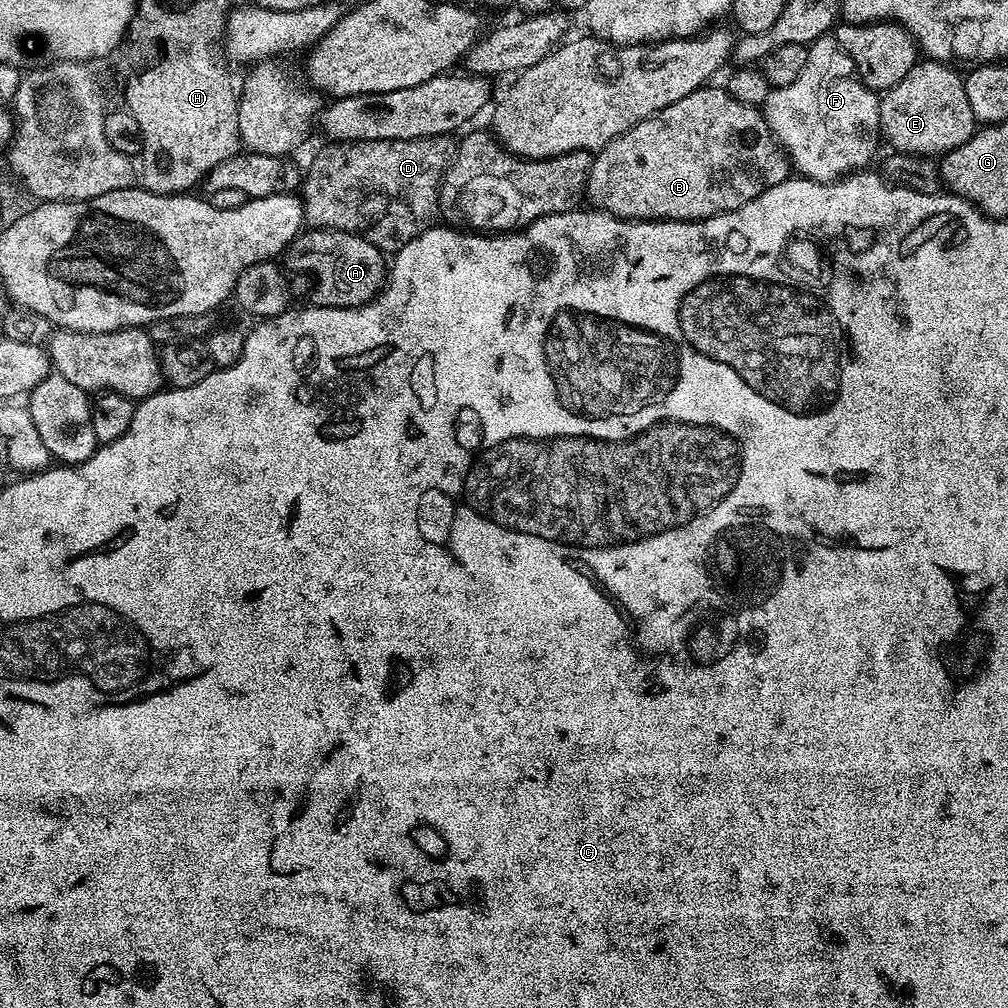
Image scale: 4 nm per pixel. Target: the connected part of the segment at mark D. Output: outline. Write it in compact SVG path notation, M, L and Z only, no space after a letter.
M428 136L425 140L358 140L347 146L328 146L316 156L312 169L307 169L302 180L302 199L304 201L304 219L312 228L337 228L339 232L355 232L383 250L385 253L395 253L397 248L410 242L418 234L422 234L427 228L433 227L440 216L440 182L444 178L444 170L448 167L453 155L454 144L448 136Z

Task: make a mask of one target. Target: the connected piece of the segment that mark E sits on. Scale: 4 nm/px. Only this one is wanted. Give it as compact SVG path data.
M918 62L898 82L898 86L888 89L883 93L880 101L880 127L885 141L888 140L897 152L903 152L910 156L939 157L945 152L962 146L972 137L972 133L978 127L978 121L974 110L970 110L970 101L966 99L966 86L964 76L956 73L951 63L948 62Z

